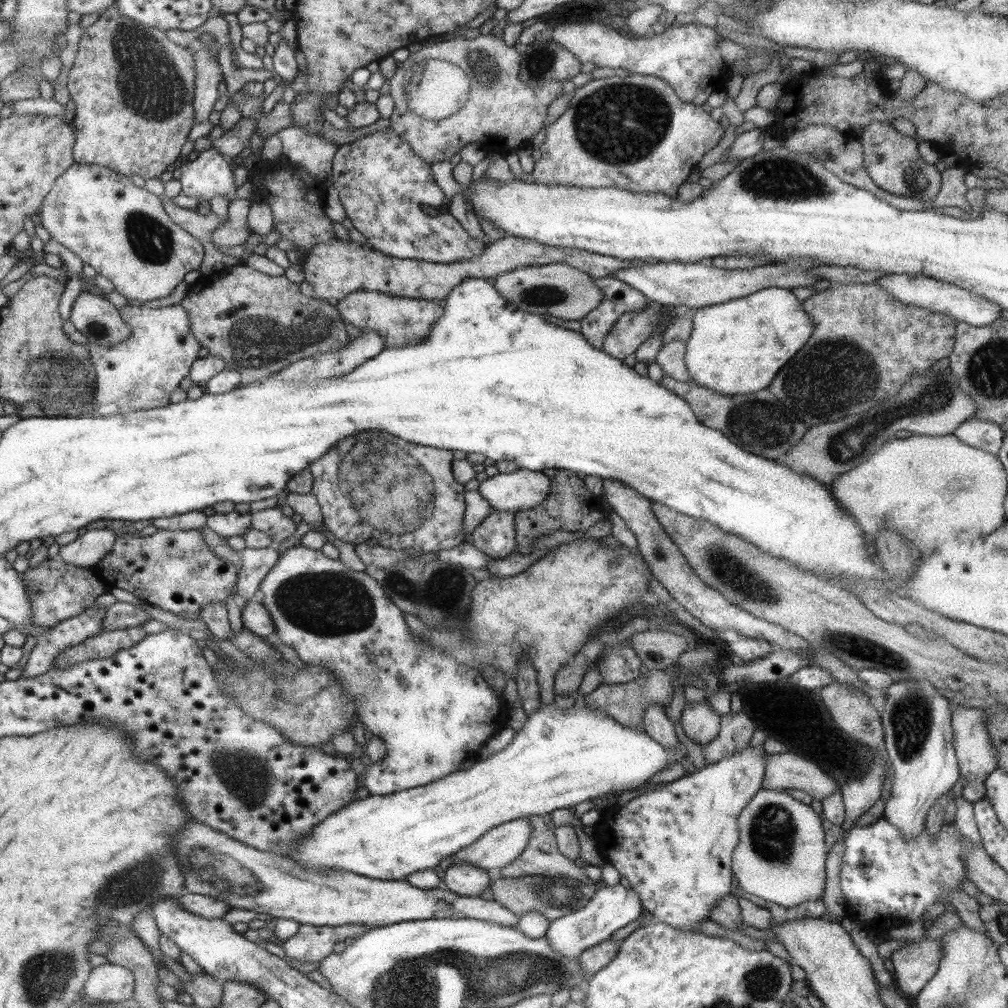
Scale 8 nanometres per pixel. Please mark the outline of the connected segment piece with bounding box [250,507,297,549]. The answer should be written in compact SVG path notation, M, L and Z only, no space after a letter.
M278 507L260 510L260 512L253 511L250 515L252 515L252 527L268 533L272 537L271 546L274 549L280 548L280 544L296 532L296 524Z

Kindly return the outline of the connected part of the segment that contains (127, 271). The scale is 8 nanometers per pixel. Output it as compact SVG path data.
M75 163L55 180L52 190L44 196L41 210L42 226L51 238L90 264L97 274L109 278L115 290L128 300L144 302L172 294L188 272L201 268L205 256L204 245L168 216L159 196L104 166Z

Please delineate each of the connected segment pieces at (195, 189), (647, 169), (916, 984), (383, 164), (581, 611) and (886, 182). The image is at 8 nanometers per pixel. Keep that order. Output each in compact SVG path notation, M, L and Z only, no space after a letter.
M216 147L200 152L192 161L185 160L182 167L183 194L192 198L210 200L222 196L228 202L236 199L234 169L226 156Z
M632 73L625 78L592 79L576 90L567 110L546 128L546 139L540 147L542 158L535 163L532 176L538 184L622 188L630 192L662 192L678 197L679 188L704 154L720 142L724 132L720 120L714 120L701 106L684 102L661 78Z
M940 937L922 938L919 942L900 946L890 957L894 965L894 979L899 992L918 994L936 975L942 960Z
M391 127L339 145L333 158L332 178L347 217L375 251L444 264L476 258L484 252L484 241L468 234L449 210L436 216L424 212L422 206L436 210L445 207L446 196L434 180L431 164L417 156Z
M578 538L558 544L556 550L553 548L517 575L484 578L477 582L470 594L470 612L466 614L470 616L470 632L460 632L460 646L458 632L428 628L412 614L406 614L404 620L413 634L428 636L434 646L452 654L456 662L472 668L478 668L480 662L488 662L516 676L518 658L524 650L538 673L541 702L548 704L556 698L553 690L556 671L572 663L582 646L596 638L596 628L612 620L615 624L617 616L636 604L644 604L647 608L644 596L650 588L650 578L654 576L638 550L632 551L624 545L604 545L600 538Z
M872 121L862 135L858 137L864 147L864 163L870 178L885 191L916 198L916 200L934 200L940 192L943 175L935 164L926 164L918 153L919 140L915 137L898 133L892 123Z

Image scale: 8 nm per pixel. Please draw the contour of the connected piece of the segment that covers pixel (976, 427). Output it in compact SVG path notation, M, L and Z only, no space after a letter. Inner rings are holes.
M972 417L967 422L960 424L954 434L961 442L998 456L1005 431L996 425L996 422Z

